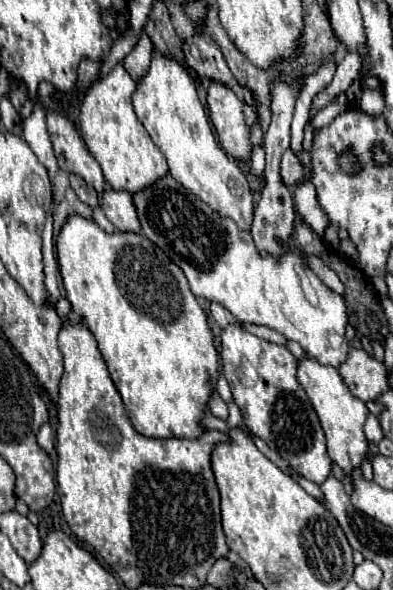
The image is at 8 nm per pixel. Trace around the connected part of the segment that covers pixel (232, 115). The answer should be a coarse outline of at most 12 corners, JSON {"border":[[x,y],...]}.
{"border":[[211,83],[207,105],[223,149],[251,159],[243,103],[229,87]]}

